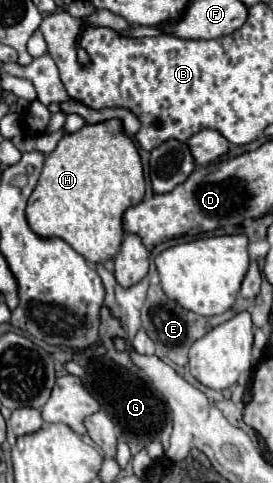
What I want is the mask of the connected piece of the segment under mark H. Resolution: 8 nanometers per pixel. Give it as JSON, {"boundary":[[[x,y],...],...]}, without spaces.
{"boundary":[[[108,120],[96,126],[84,126],[74,134],[64,134],[52,154],[46,156],[40,180],[28,200],[26,220],[40,238],[62,238],[90,264],[112,260],[122,244],[124,226],[122,214],[126,208],[140,204],[144,198],[146,181],[140,154],[134,142],[122,132],[120,120]]]}

